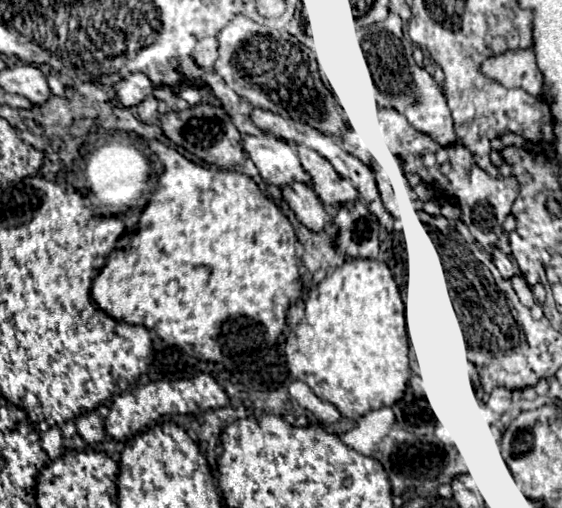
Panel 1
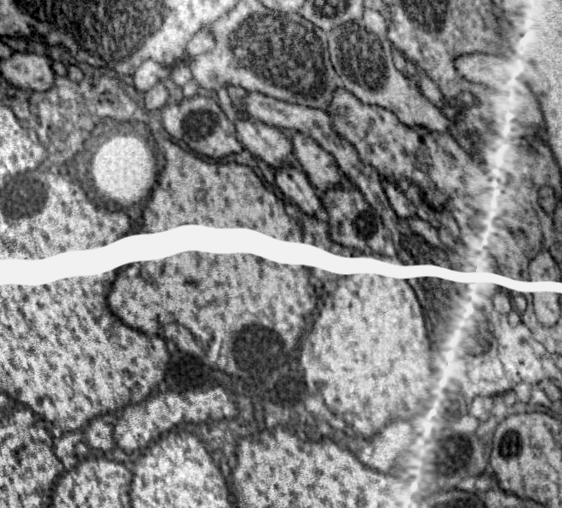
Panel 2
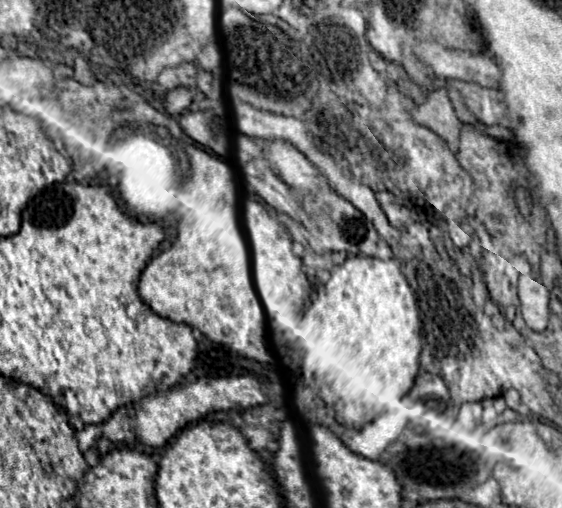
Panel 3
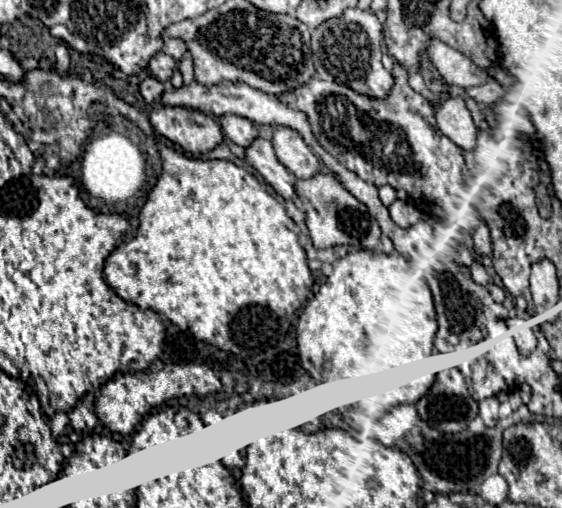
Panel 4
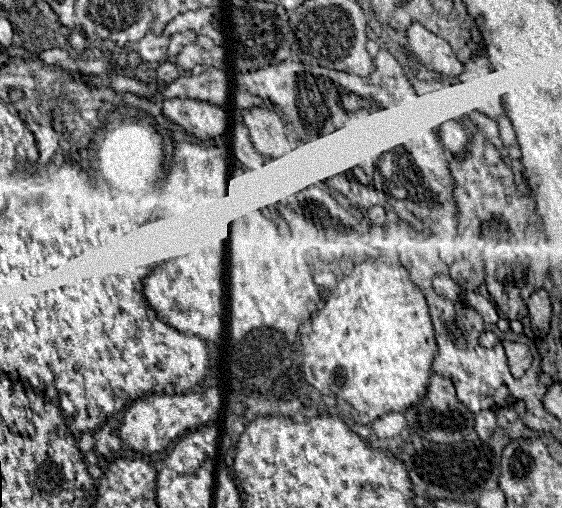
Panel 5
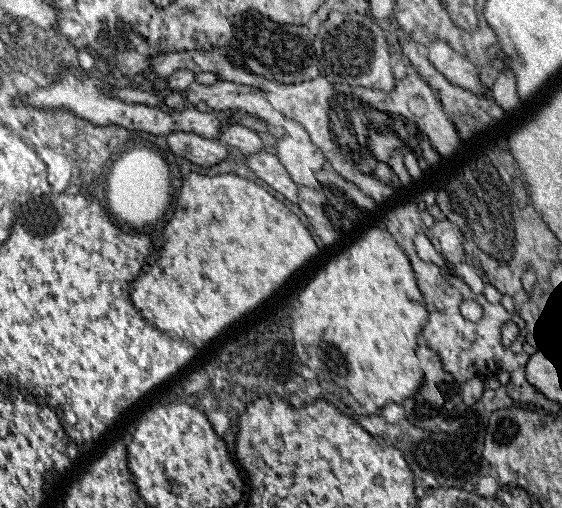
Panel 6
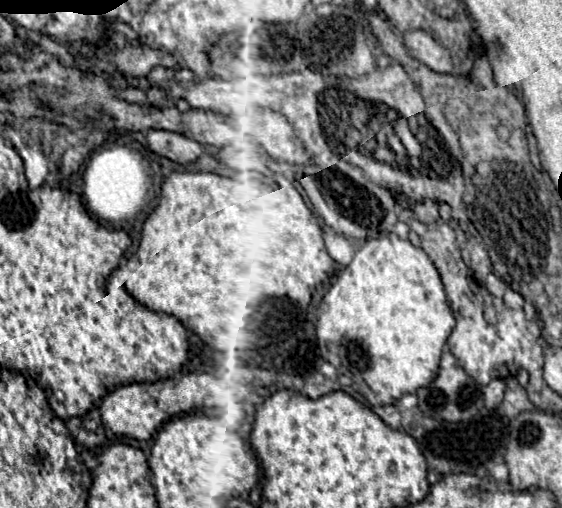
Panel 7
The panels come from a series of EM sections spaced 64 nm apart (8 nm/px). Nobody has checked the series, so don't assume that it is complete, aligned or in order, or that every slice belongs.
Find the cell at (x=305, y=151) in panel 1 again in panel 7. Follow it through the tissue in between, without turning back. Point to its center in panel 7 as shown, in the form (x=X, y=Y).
(x=270, y=130)

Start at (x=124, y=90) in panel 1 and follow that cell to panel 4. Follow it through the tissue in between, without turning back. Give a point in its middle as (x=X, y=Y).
(x=163, y=67)

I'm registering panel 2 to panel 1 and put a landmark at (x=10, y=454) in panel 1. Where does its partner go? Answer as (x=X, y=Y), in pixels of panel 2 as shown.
(x=22, y=461)

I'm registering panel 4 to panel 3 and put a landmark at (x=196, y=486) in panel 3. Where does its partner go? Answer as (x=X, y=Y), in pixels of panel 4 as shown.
(x=173, y=501)

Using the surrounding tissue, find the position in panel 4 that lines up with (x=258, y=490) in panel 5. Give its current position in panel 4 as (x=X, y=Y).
(x=268, y=502)

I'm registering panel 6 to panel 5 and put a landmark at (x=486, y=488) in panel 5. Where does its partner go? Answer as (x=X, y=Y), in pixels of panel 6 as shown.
(x=478, y=472)

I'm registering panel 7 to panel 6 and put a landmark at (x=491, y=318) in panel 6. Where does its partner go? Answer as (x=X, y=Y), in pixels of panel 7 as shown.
(x=512, y=321)

